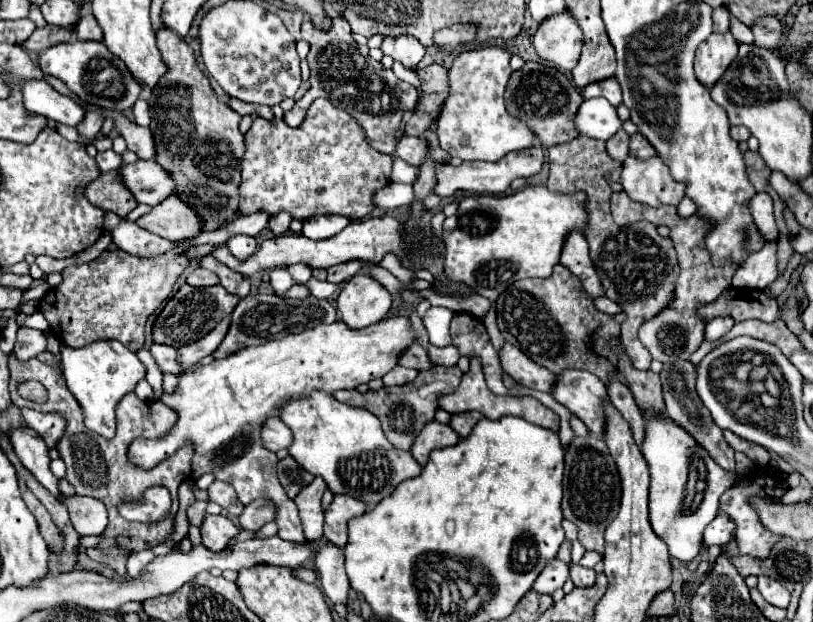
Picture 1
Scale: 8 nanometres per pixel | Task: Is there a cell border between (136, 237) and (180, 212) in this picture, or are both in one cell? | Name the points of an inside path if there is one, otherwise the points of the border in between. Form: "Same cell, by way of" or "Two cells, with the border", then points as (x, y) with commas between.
Two cells, with the border (136, 221), (141, 228), (150, 230), (153, 234), (158, 234), (164, 239), (176, 242)

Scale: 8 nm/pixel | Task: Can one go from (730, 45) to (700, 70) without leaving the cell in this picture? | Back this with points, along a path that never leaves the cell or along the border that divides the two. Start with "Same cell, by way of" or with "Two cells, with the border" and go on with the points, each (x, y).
Same cell, by way of (724, 48), (716, 56)

